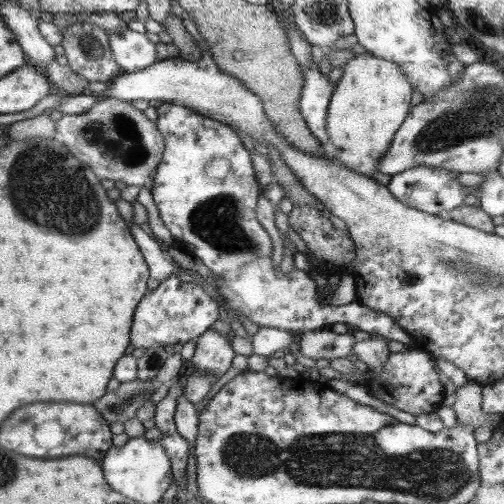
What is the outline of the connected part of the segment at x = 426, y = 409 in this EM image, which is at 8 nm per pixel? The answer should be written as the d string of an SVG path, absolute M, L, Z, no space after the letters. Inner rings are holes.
M414 351L391 353L383 364L383 372L378 376L373 371L366 372L368 383L365 387L372 393L372 396L412 416L434 413L443 406L442 403L446 397L445 389L437 365L429 354Z

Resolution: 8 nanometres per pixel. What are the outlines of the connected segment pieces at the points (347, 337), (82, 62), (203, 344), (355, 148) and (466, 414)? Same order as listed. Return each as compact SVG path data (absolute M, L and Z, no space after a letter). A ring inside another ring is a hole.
M330 328L314 330L301 334L300 353L314 360L332 361L347 358L353 354L357 344L352 331L336 334Z
M86 21L73 23L63 31L61 45L68 66L89 82L108 83L124 73L112 55L108 32L98 25Z
M211 328L197 340L194 356L188 361L196 373L219 378L232 368L233 358L237 355L230 345L230 337L222 336Z
M370 52L355 54L342 67L342 78L328 105L326 132L335 147L334 159L358 174L371 177L408 116L412 85L400 66Z
M469 381L457 389L456 403L452 406L458 416L457 424L476 429L497 420L496 415L482 412L483 388L484 386Z

